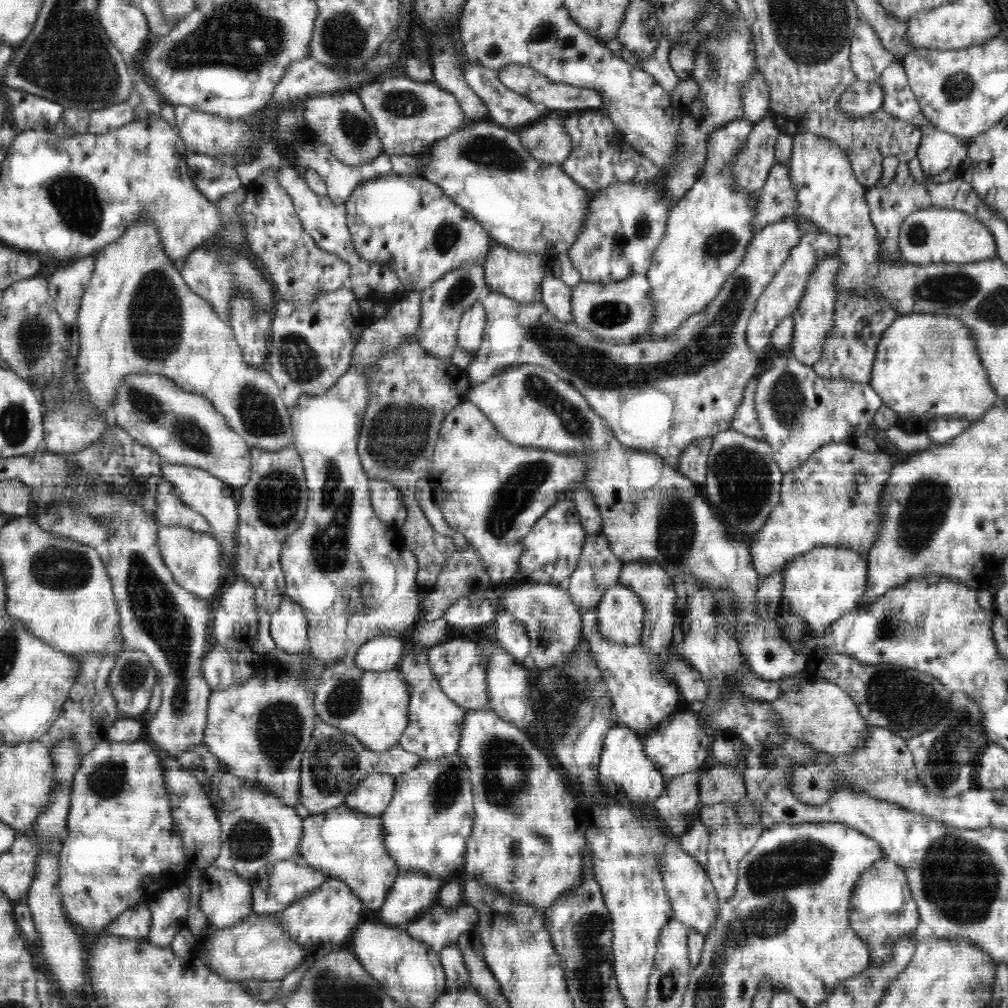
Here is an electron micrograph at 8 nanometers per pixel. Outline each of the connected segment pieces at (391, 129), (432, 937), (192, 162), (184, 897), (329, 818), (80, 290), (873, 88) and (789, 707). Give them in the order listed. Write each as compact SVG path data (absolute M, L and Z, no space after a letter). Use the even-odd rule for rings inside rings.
M408 75L392 76L382 82L374 80L354 90L362 99L364 109L374 119L383 154L386 155L416 156L424 153L432 142L450 136L467 122L458 99L435 81L418 82Z
M437 903L420 920L409 921L406 931L412 938L430 945L439 954L444 946L456 943L465 930L476 926L478 914L474 906L461 904L456 910L448 910Z
M189 153L186 166L196 188L212 202L244 186L234 167L226 166L206 154Z
M186 885L164 890L158 900L149 906L152 918L147 940L153 945L168 947L174 937L187 926L190 893Z
M341 804L326 812L308 815L302 820L303 838L296 856L293 860L300 866L310 866L320 869L327 877L338 878L348 885L363 903L366 911L376 911L387 902L388 892L399 876L397 861L387 852L385 844L384 827L380 815L368 815L356 809Z
M95 254L77 257L47 279L55 309L69 325L77 320L81 300L95 269Z
M856 80L838 100L838 107L850 119L862 118L869 113L877 114L884 102L884 89L876 81Z
M827 680L806 681L797 689L790 689L771 702L779 716L779 730L783 735L809 744L817 752L849 755L865 745L868 724L859 713L854 701L837 684Z

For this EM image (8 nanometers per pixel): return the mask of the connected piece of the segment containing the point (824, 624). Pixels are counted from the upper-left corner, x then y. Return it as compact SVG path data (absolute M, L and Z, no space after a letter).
M824 545L798 555L778 571L783 580L783 600L796 616L807 622L810 634L824 636L837 620L861 607L868 561L855 550Z

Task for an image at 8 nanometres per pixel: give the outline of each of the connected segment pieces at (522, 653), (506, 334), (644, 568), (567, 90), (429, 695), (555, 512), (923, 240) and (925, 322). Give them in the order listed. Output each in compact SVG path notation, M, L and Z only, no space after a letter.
M500 610L494 617L497 644L514 658L523 661L530 655L530 638L522 624L510 611Z
M785 217L779 221L773 222L768 226L765 226L758 234L755 234L744 254L744 260L742 264L734 270L730 278L721 286L720 292L714 297L714 300L696 314L689 316L682 325L676 330L667 332L663 339L646 339L636 340L634 343L609 343L596 336L590 331L580 327L578 325L571 326L567 322L558 321L556 317L552 317L552 313L548 311L548 307L544 305L544 301L522 303L518 302L504 294L500 294L496 291L490 291L488 295L483 299L483 307L487 314L487 323L483 334L481 345L473 352L472 362L466 370L462 372L465 375L471 385L480 385L480 382L486 382L489 378L496 377L499 373L506 370L511 365L522 365L522 364L536 364L554 372L558 377L564 381L570 382L570 384L576 388L583 396L586 401L590 403L590 406L596 411L600 417L606 419L610 423L610 429L613 431L616 439L629 449L635 451L648 451L654 454L660 455L660 458L666 459L668 464L672 465L676 471L679 470L678 461L682 451L696 438L713 437L717 433L723 432L724 430L731 429L731 423L733 422L736 409L742 403L744 392L746 391L748 382L755 376L759 375L759 371L764 365L764 357L755 356L750 351L750 345L746 341L747 326L750 322L750 316L756 308L757 300L762 296L763 290L772 282L775 274L779 268L782 268L782 264L786 262L786 258L790 256L791 250L800 242L804 232L798 228L798 219L794 217Z
M632 561L625 563L622 567L618 585L632 589L644 605L640 645L650 649L654 654L667 656L671 652L673 631L676 624L676 593L673 578L664 571L662 566L652 561Z
M517 64L506 65L499 72L499 79L506 88L520 93L524 97L528 97L532 102L542 103L550 110L571 111L573 109L585 108L602 110L602 106L604 106L604 99L602 99L600 90L552 82L544 74L532 69L531 66L527 67Z
M423 647L419 652L406 652L399 665L400 672L411 686L408 724L400 737L399 745L409 753L417 754L422 760L434 760L456 753L460 744L462 720L466 716L466 709L457 705L442 691L442 685L430 671L428 652L430 647Z
M571 492L560 494L558 502L536 521L526 535L516 580L559 585L574 572L586 537L580 522L580 513L576 509L576 503L573 502L573 494Z
M922 207L903 220L899 250L901 258L910 263L973 263L994 258L997 244L989 228L970 213L946 207Z
M930 313L899 315L882 334L876 352L869 386L880 396L882 404L896 411L899 417L896 426L907 432L926 431L933 421L940 418L978 421L998 402L976 349L976 341L970 337L970 329L956 316Z

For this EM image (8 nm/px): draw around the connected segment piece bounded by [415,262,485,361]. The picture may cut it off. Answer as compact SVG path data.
M482 262L460 266L443 275L421 291L421 317L415 339L419 345L438 359L450 360L457 346L457 330L461 316L478 300L485 287L485 270Z

